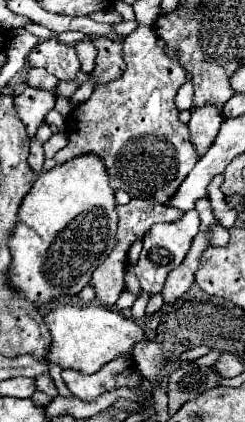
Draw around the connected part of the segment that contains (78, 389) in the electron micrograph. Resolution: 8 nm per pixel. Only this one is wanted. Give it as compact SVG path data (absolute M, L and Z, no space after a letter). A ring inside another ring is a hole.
M125 355L109 361L93 375L83 375L75 369L63 369L61 377L63 377L65 385L69 387L69 391L85 403L95 401L99 395L103 395L111 389L141 387L141 373L137 371L135 361Z

